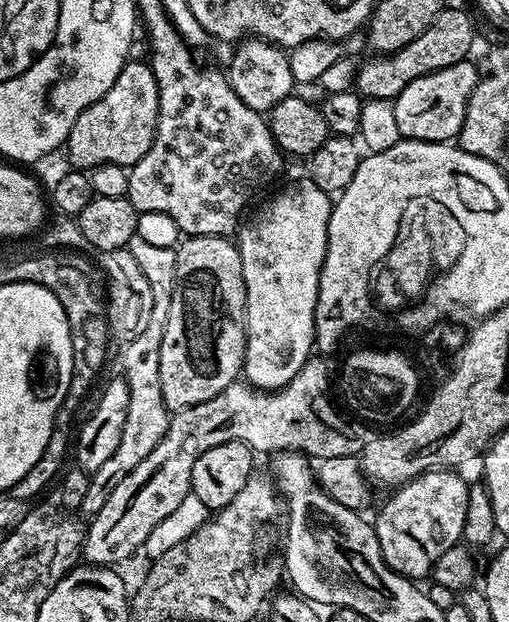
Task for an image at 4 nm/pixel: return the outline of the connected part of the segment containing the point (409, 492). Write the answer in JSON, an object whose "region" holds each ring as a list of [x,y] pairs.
{"region":[[[433,470],[417,476],[414,482],[401,484],[391,493],[392,497],[380,508],[374,519],[376,535],[380,538],[380,549],[390,567],[395,572],[402,572],[409,578],[427,577],[432,568],[458,543],[464,535],[466,522],[466,502],[468,501],[468,484],[456,470]]]}

